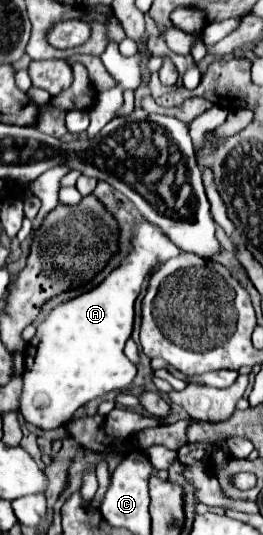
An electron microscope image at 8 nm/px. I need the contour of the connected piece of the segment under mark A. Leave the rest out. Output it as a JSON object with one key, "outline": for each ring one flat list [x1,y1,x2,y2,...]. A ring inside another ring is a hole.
{"outline":[[136,221,132,243,132,253,100,287,58,305,36,325,38,331,26,347,26,371,22,375,24,393,20,411,26,423,42,431,58,429,90,399,102,397,112,389,126,389,132,383,136,365,124,355,124,343,130,339,134,327,134,301,146,273,180,253,156,225,146,221]]}

